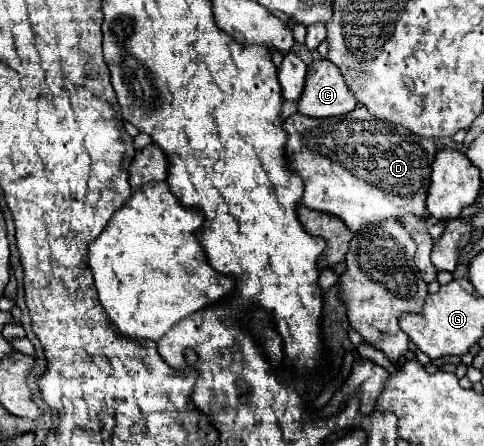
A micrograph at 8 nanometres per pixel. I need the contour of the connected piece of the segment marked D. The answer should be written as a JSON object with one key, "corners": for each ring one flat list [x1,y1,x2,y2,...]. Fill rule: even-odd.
{"corners":[[364,106,334,118,310,118,304,114,292,114,288,120,284,120,284,128,288,132,286,152,292,158,292,168,300,172,304,180,302,202,308,208,332,212,334,216,342,218,352,232,360,232,370,224,378,226,388,218,402,220,402,216,408,212,418,218,428,214,426,196,430,186,430,166,436,154,436,140,416,136,404,126,380,120]]}

